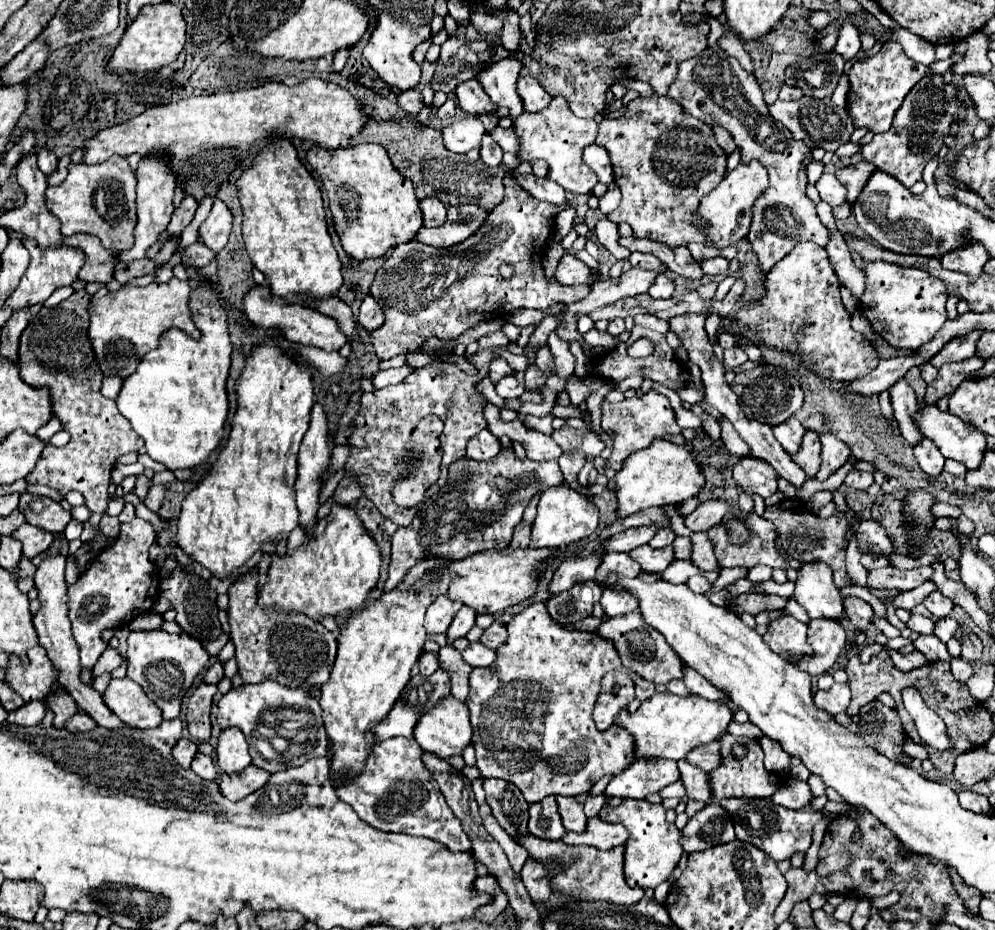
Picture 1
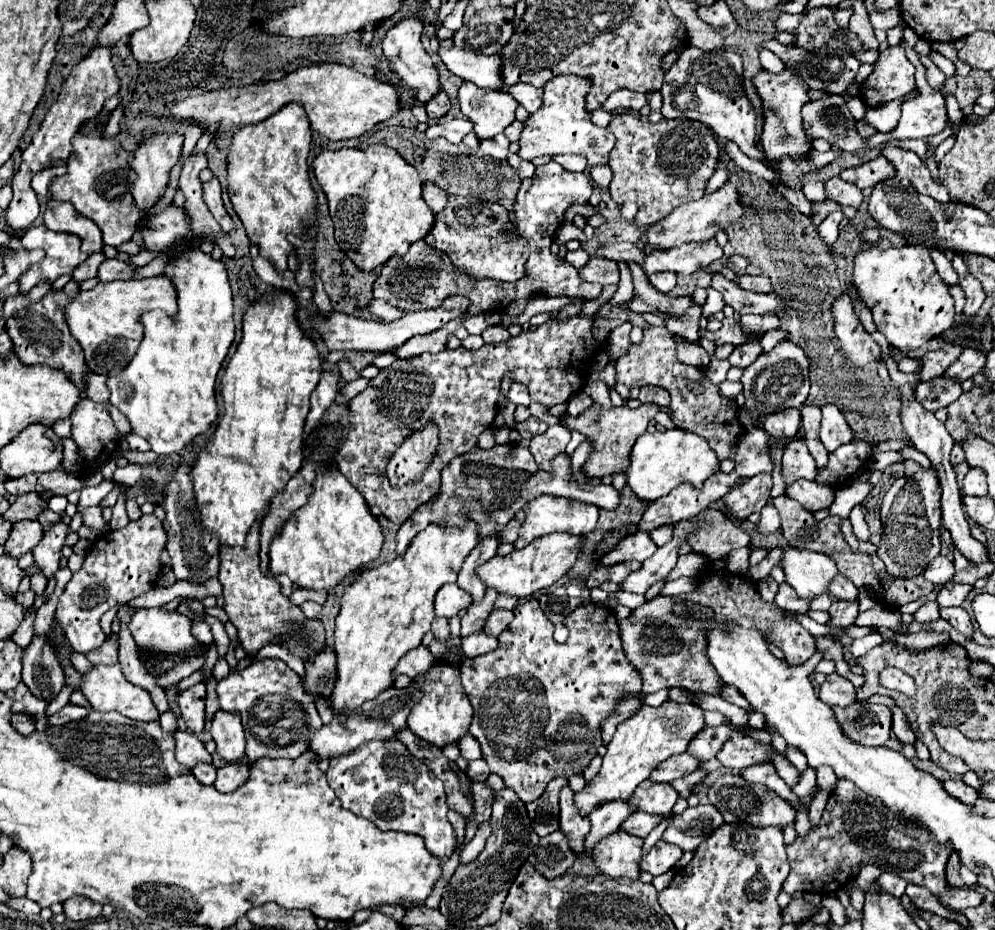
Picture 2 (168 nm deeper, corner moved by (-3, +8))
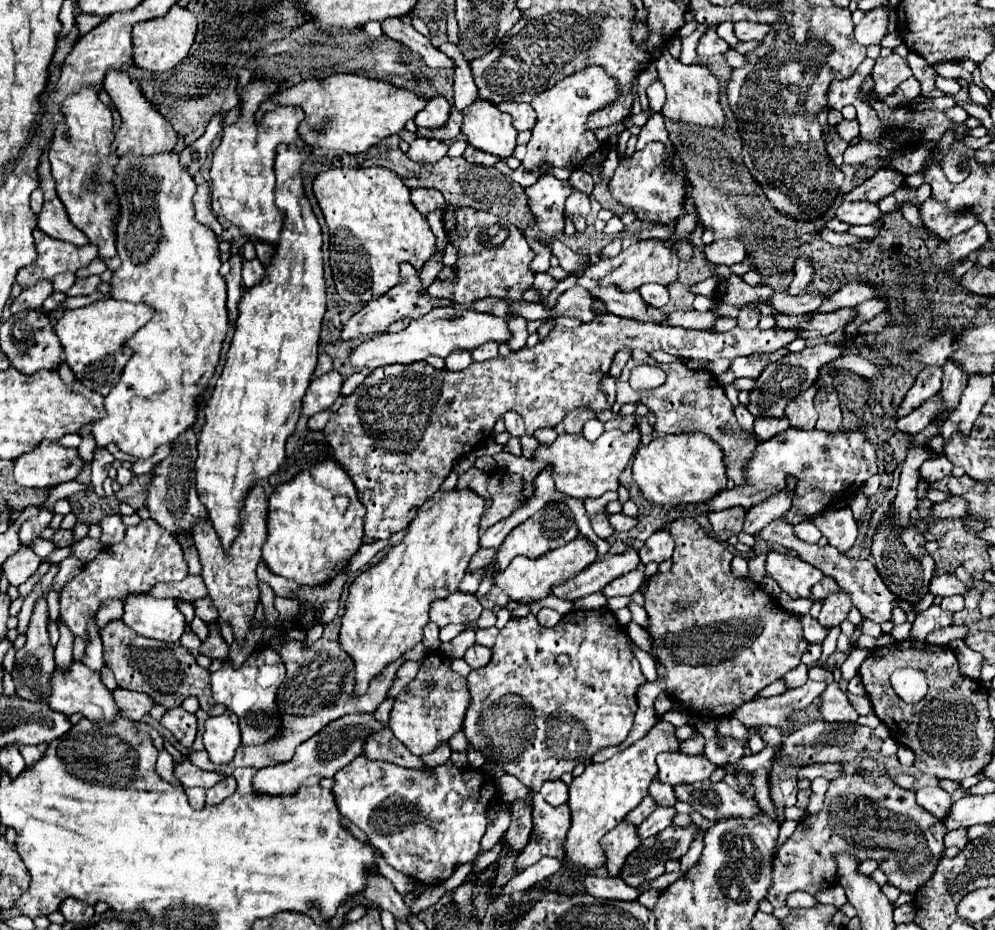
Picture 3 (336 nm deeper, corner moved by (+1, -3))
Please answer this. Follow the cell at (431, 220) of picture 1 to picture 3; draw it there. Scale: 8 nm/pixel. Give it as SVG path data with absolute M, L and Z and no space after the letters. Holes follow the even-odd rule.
M412 189L412 203L422 213L428 215L440 207L444 207L444 197L436 189Z

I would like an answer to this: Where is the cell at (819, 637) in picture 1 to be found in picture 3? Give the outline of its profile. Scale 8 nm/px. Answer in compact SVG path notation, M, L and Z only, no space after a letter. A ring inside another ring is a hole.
M840 591L840 595L828 595L828 599L822 601L822 611L818 615L820 625L826 629L838 627L848 617L850 607L852 607L852 601L844 591Z

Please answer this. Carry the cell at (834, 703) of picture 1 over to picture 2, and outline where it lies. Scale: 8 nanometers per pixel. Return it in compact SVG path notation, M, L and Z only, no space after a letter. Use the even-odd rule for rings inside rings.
M828 674L820 686L818 698L828 706L850 706L856 700L856 688L838 674Z

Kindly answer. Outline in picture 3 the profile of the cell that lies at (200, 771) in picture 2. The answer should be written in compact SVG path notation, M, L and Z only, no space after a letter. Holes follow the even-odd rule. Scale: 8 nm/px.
M188 787L186 795L188 795L188 801L190 801L192 807L196 807L196 809L204 807L204 799L206 799L206 789L204 787Z

